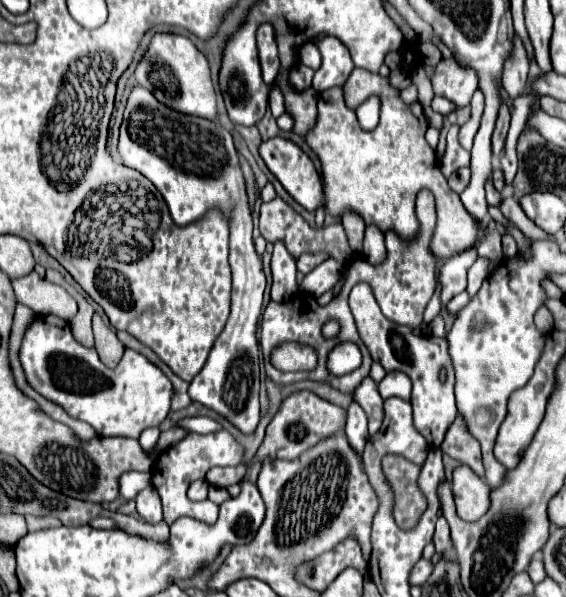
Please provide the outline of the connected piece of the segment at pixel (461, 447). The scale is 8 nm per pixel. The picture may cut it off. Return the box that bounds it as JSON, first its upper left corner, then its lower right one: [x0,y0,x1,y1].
[440,416,484,476]

